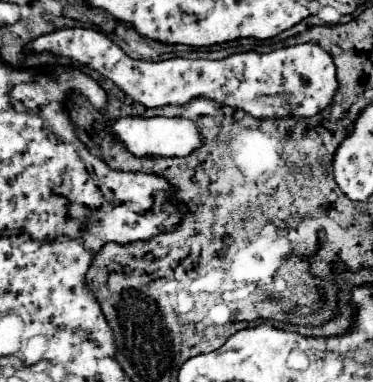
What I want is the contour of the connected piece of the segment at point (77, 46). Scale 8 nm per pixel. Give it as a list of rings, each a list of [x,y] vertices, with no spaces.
[[[60,29],[28,43],[32,51],[52,51],[54,55],[86,63],[106,79],[114,81],[128,97],[144,107],[184,105],[194,97],[208,97],[218,103],[244,109],[254,117],[312,117],[330,105],[338,89],[336,67],[332,57],[314,43],[276,49],[272,53],[236,53],[220,61],[210,59],[166,59],[166,61],[136,61],[128,57],[114,41],[96,29]]]

